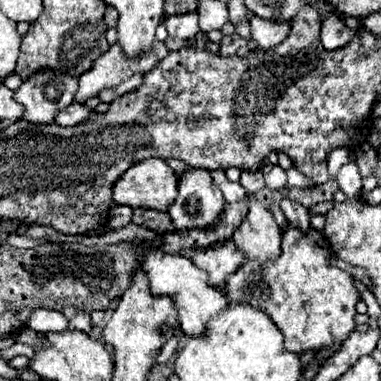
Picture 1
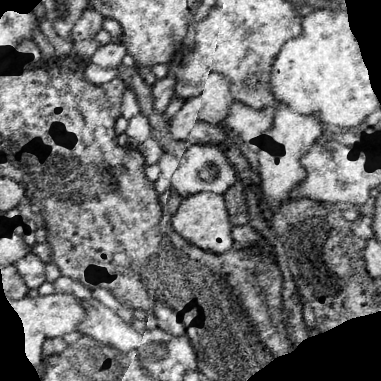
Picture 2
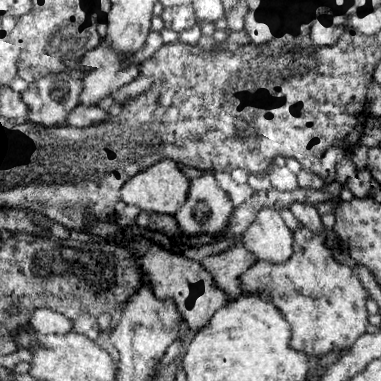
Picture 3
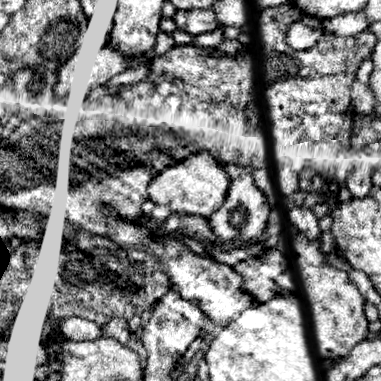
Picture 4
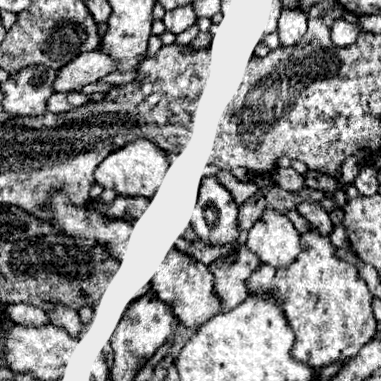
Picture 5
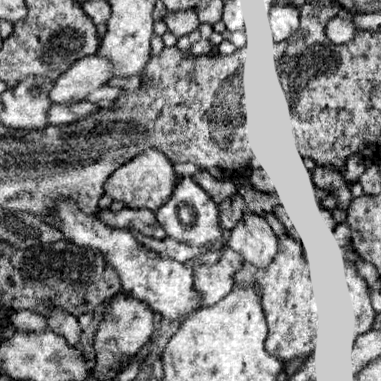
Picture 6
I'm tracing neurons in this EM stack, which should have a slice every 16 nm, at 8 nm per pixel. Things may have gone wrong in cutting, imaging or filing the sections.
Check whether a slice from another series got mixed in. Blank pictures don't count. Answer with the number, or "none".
none

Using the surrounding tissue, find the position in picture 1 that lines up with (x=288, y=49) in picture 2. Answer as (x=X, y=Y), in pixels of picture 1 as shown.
(x=273, y=332)

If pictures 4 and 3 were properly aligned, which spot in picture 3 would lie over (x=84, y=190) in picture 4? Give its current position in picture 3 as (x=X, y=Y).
(x=65, y=187)

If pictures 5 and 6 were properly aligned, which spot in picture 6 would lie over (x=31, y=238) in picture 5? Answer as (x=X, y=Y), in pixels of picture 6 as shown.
(x=43, y=244)

